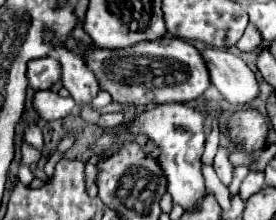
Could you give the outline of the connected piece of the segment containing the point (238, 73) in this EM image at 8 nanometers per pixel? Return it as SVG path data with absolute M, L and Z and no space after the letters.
M216 48L204 50L202 56L210 70L212 84L220 90L226 102L248 106L260 96L260 84L254 72L238 56Z

